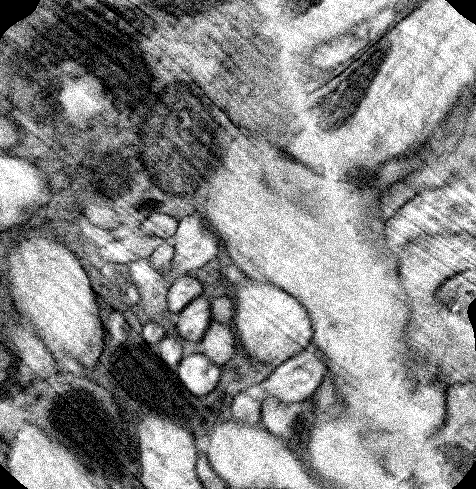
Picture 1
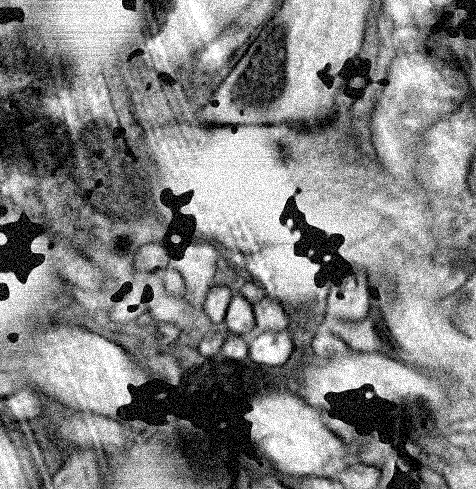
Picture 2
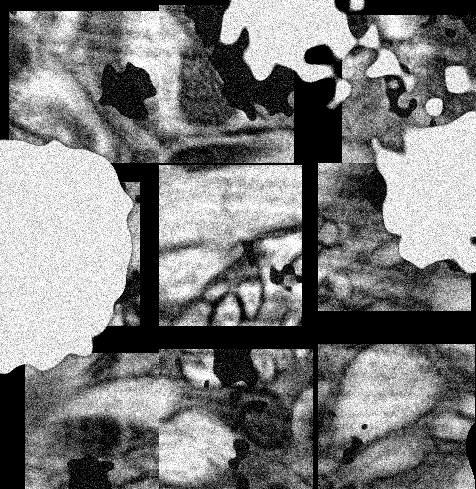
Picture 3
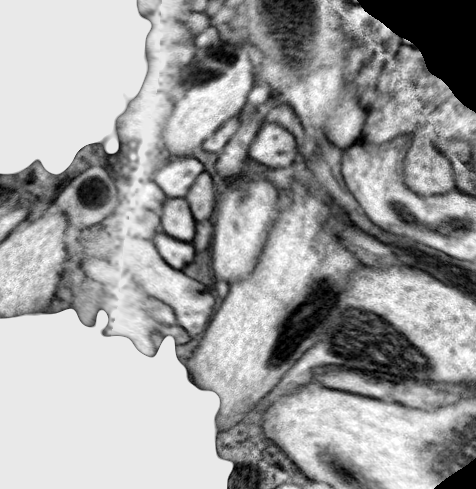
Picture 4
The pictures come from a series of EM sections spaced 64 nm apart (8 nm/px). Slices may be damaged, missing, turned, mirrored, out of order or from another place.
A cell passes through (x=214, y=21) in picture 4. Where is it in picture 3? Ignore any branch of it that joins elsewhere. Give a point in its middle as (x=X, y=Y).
(x=54, y=463)

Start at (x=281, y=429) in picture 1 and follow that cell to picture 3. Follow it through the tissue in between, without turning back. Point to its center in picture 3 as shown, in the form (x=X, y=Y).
(x=137, y=363)

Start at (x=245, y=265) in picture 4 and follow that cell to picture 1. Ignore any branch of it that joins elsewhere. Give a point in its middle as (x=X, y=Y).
(x=275, y=327)

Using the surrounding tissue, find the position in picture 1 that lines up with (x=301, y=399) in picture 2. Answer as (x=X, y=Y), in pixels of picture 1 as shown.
(x=193, y=437)

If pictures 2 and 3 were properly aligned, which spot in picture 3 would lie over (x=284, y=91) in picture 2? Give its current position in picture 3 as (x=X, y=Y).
(x=181, y=104)

